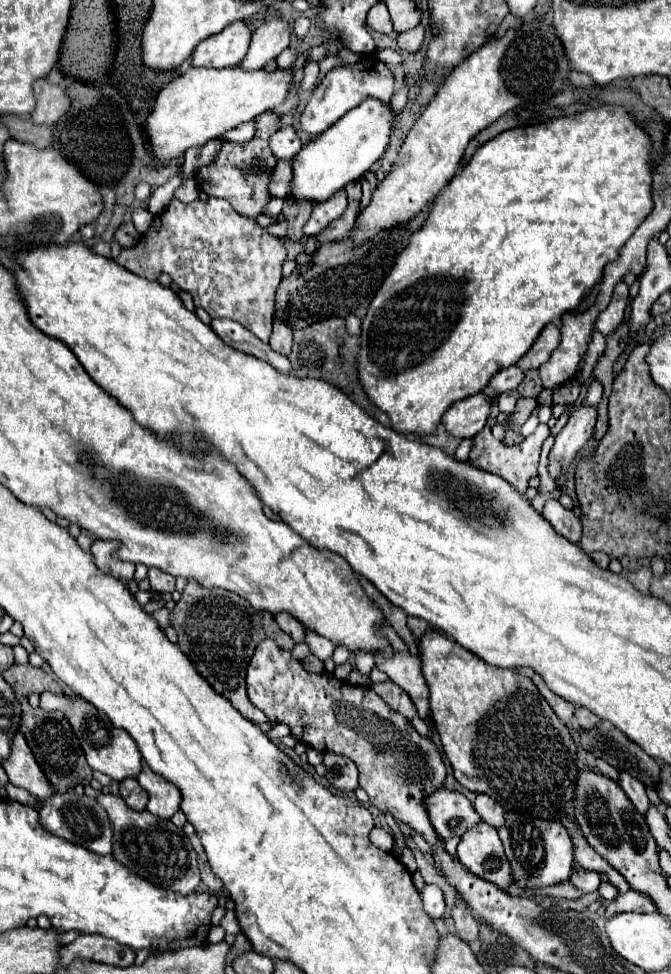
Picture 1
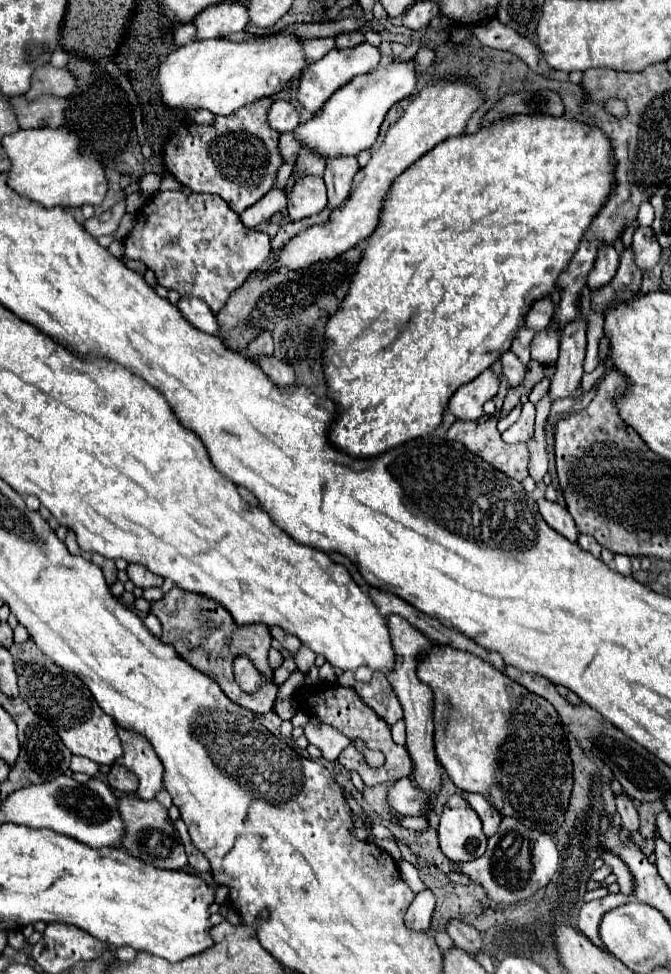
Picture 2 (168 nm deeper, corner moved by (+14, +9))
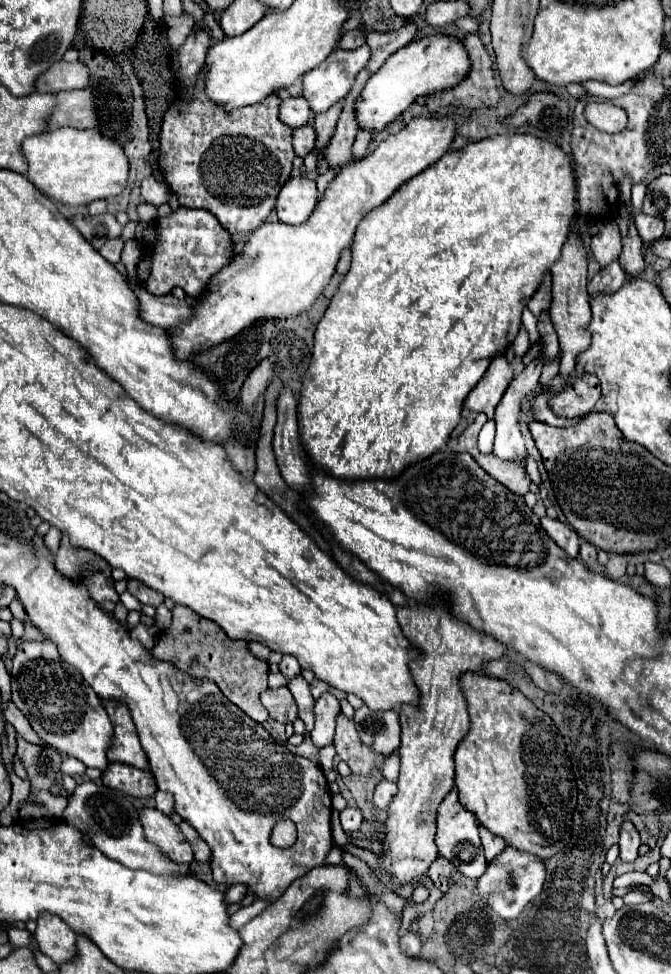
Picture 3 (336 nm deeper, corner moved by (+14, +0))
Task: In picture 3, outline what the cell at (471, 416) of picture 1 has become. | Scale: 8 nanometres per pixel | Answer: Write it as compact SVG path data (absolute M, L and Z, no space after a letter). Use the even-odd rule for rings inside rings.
M500 354L490 362L490 368L486 370L484 378L466 396L464 408L474 412L484 412L488 418L492 418L510 380L512 380L512 366L508 364L506 356Z

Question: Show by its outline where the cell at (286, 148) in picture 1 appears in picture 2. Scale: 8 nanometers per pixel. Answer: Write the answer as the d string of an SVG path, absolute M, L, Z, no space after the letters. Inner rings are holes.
M276 99L272 103L272 109L268 113L268 121L278 133L294 131L300 125L300 117L298 117L296 107L290 101L284 101L284 99Z

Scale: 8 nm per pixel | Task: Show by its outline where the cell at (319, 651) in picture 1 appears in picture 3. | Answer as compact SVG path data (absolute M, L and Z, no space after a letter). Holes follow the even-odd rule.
M302 674L294 676L290 682L288 682L288 690L292 692L296 704L298 704L298 714L300 714L300 720L306 724L306 736L310 734L310 728L314 726L314 716L312 716L312 706L314 706L314 698L310 694L310 684L304 680Z

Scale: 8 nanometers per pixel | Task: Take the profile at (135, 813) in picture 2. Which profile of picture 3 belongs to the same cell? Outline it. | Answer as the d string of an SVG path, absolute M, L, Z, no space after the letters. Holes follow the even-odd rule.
M140 808L138 818L144 828L146 840L150 844L156 844L172 862L190 864L190 860L194 860L190 844L186 844L182 832L176 824L172 824L172 820L166 814L162 814L156 808Z

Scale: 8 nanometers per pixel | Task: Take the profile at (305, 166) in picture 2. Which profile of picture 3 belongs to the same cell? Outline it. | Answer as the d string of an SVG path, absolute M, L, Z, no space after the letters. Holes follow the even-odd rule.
M334 104L334 108L326 110L322 116L316 116L314 118L314 130L316 130L316 150L322 150L330 140L332 140L332 134L334 134L334 126L338 122L338 116L342 112L342 104Z

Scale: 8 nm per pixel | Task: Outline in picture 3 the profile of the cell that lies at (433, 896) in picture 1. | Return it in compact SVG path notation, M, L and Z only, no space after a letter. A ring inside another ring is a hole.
M408 930L400 936L400 948L404 952L408 952L410 956L420 956L420 948L422 948L422 940L420 934L414 930Z

